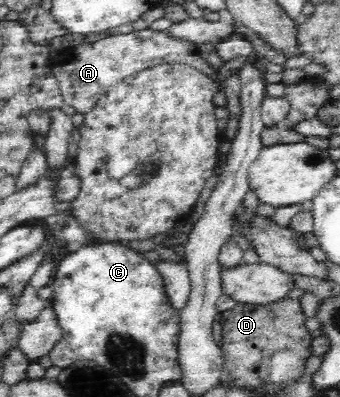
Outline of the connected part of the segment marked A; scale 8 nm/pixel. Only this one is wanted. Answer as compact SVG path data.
M150 27L134 30L128 34L114 34L112 36L91 43L84 42L74 46L73 58L66 63L53 66L52 71L57 76L59 88L63 95L64 105L73 107L77 113L89 112L98 102L99 94L105 88L117 84L141 69L153 68L158 64L188 64L201 72L215 72L207 59L200 55L199 46L191 40L181 40L171 32L155 31Z

